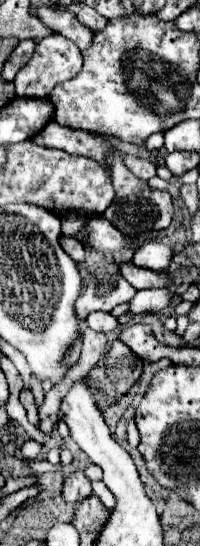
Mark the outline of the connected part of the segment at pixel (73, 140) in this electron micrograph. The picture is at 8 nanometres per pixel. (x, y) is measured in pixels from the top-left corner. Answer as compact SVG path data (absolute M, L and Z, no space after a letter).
M50 120L42 128L42 132L38 132L32 140L40 146L60 148L60 150L66 150L70 154L90 156L90 158L98 160L100 164L104 164L104 154L108 152L108 148L112 148L104 138L100 138L92 132L64 128L60 124L56 124L56 120Z

